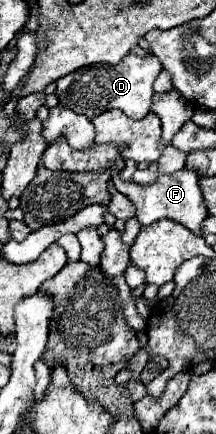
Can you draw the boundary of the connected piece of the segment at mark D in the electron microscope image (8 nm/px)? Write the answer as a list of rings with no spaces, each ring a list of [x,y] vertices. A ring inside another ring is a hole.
[[[129,52],[117,66],[85,66],[77,72],[71,72],[69,76],[57,80],[57,98],[61,106],[71,108],[77,114],[87,116],[89,120],[95,118],[101,112],[119,108],[129,118],[143,118],[151,110],[151,98],[153,98],[153,82],[161,72],[161,64],[155,56],[141,58],[133,52]]]

